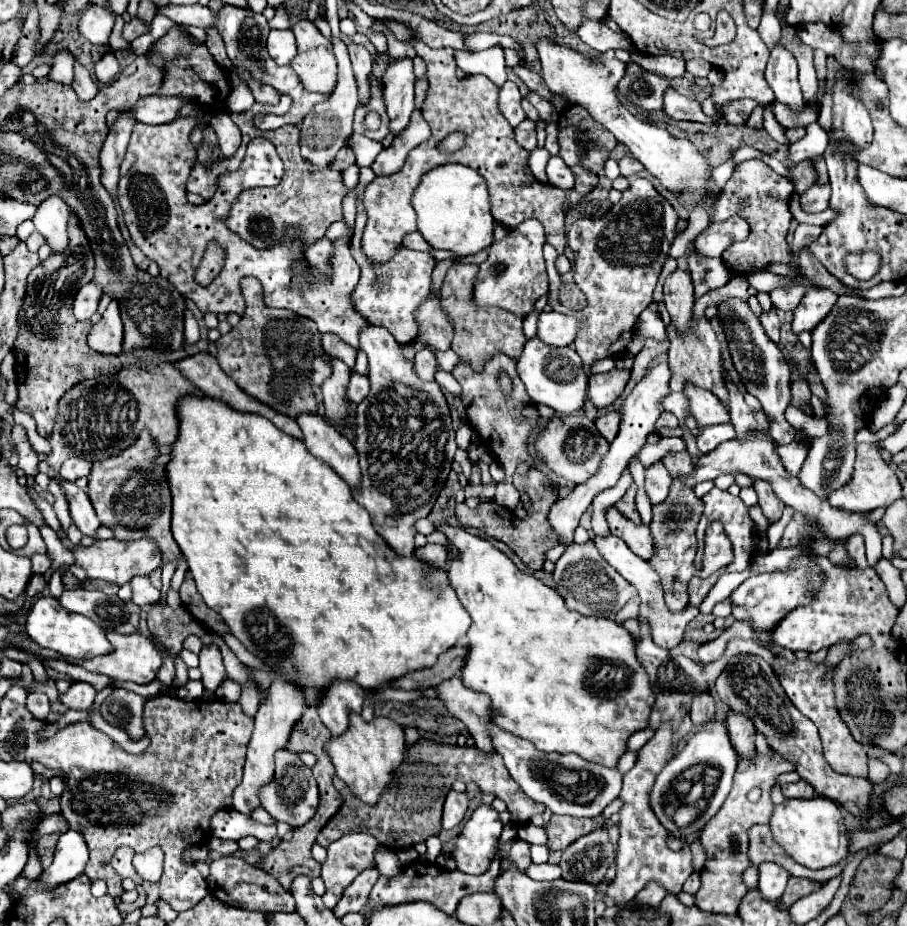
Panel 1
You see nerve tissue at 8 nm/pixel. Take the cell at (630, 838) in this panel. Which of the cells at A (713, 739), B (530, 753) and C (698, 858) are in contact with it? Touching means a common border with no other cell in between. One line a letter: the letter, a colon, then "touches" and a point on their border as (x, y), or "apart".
A: touches (650, 793)
B: touches (621, 786)
C: touches (691, 853)

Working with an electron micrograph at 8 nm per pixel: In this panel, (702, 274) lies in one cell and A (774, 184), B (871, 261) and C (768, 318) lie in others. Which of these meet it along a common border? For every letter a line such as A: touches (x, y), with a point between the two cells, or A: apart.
A: touches (724, 264)
B: apart
C: apart

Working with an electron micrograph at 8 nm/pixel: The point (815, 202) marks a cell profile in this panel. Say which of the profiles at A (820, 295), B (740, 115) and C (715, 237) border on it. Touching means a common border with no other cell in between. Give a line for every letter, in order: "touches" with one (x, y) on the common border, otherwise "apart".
A: apart
B: apart
C: apart

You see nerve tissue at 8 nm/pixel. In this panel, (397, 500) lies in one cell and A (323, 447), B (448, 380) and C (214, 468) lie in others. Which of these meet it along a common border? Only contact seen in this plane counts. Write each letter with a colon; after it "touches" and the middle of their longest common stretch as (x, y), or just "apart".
A: touches (358, 464)
B: touches (440, 386)
C: touches (375, 529)

